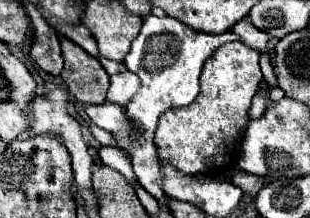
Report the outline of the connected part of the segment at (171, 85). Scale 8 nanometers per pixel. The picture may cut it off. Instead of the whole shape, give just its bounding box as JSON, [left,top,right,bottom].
[117,16,239,202]

